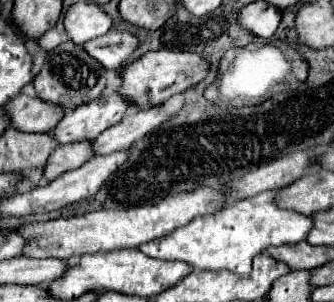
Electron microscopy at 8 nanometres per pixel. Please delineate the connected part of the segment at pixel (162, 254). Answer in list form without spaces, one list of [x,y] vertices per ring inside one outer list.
[[[263,191],[255,197],[229,203],[225,211],[217,211],[217,215],[199,215],[197,219],[193,219],[193,223],[179,227],[165,237],[153,239],[139,249],[147,257],[163,261],[183,261],[193,269],[201,271],[225,269],[235,271],[237,275],[249,275],[251,259],[259,255],[265,247],[303,241],[313,225],[307,215],[279,209],[275,205],[275,195],[277,191]]]

